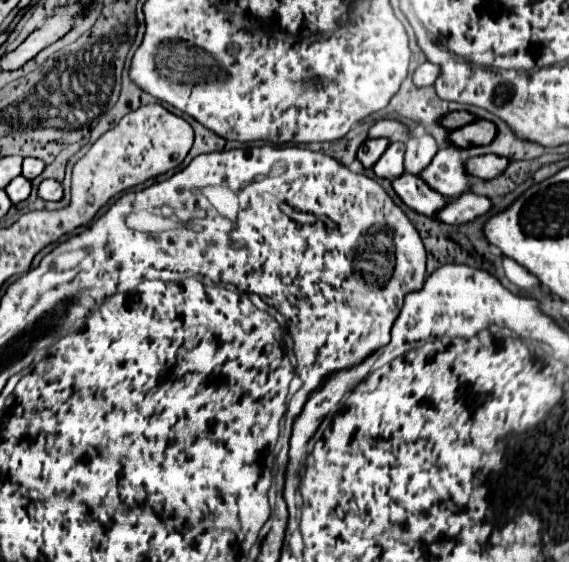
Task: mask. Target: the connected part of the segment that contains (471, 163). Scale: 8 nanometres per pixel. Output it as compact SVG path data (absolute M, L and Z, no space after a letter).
M475 156L475 158L467 158L465 160L465 172L469 176L481 178L481 180L491 180L497 178L505 168L507 168L509 160L505 160L503 156Z

